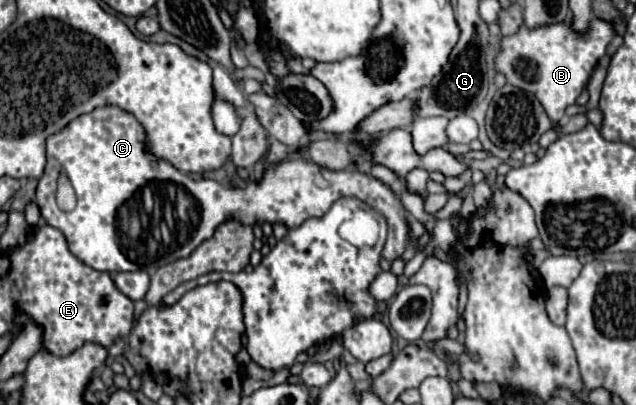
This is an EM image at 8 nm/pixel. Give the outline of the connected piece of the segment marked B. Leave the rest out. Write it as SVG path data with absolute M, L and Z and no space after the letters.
M593 19L591 29L585 37L573 35L569 21L557 23L553 27L527 29L521 27L517 35L501 39L501 53L495 57L495 67L507 77L507 83L533 93L545 107L553 123L561 121L567 105L573 105L583 87L589 81L593 67L613 37L613 27L607 21Z

